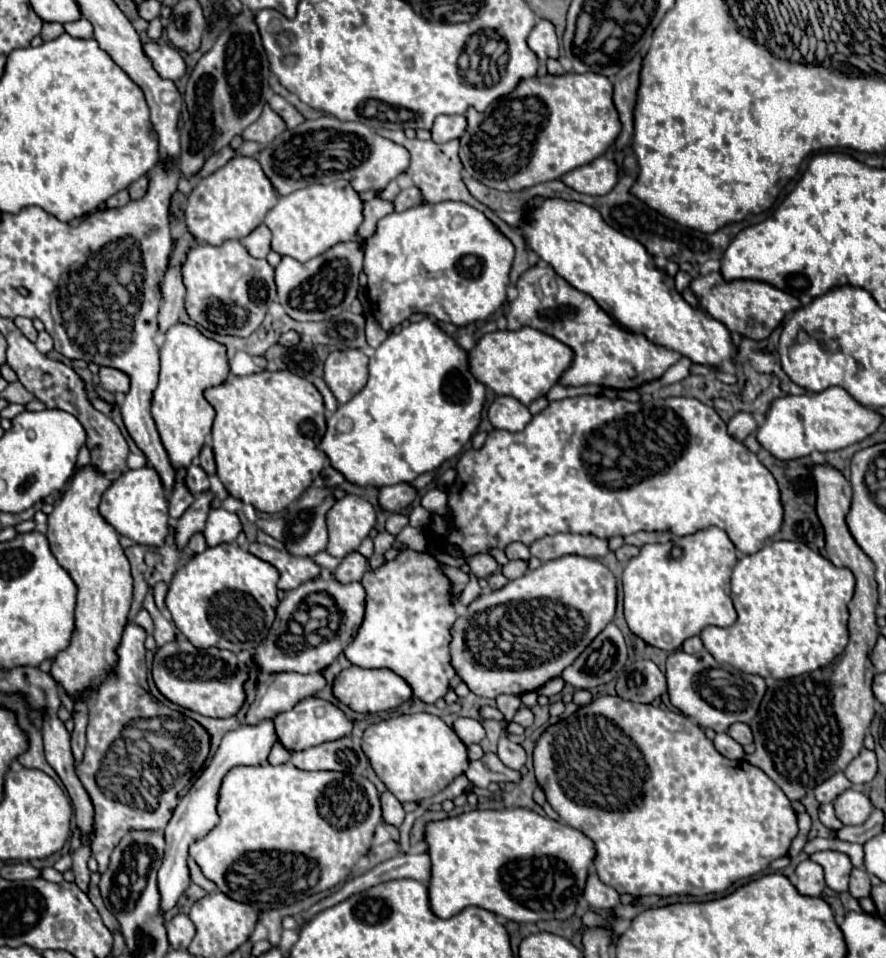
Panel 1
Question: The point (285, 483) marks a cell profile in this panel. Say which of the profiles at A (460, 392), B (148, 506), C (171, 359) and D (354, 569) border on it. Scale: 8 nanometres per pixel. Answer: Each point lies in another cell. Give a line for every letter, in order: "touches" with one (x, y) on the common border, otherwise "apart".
A: touches (322, 438)
B: apart
C: touches (212, 405)
D: apart

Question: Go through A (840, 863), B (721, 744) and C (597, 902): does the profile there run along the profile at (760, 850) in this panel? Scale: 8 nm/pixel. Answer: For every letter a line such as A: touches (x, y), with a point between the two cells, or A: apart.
A: apart
B: touches (724, 755)
C: touches (604, 882)

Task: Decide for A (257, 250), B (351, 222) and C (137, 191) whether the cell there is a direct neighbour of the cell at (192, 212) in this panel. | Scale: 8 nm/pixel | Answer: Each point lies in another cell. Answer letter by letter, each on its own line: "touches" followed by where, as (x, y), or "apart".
A: touches (251, 231)
B: touches (270, 209)
C: apart

